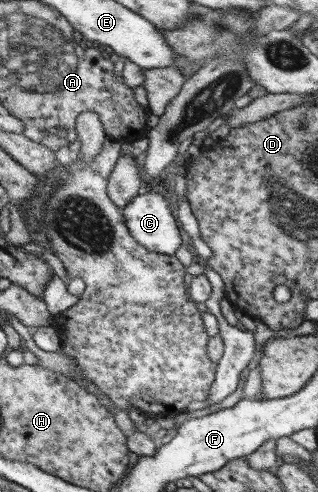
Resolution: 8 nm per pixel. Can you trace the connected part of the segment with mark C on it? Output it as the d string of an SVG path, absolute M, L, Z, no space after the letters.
M154 190L145 194L137 194L121 209L121 213L128 233L134 238L134 241L138 242L138 245L158 254L173 255L182 244L180 230L176 226L172 210L168 207L168 202L162 197L162 194L156 193Z

